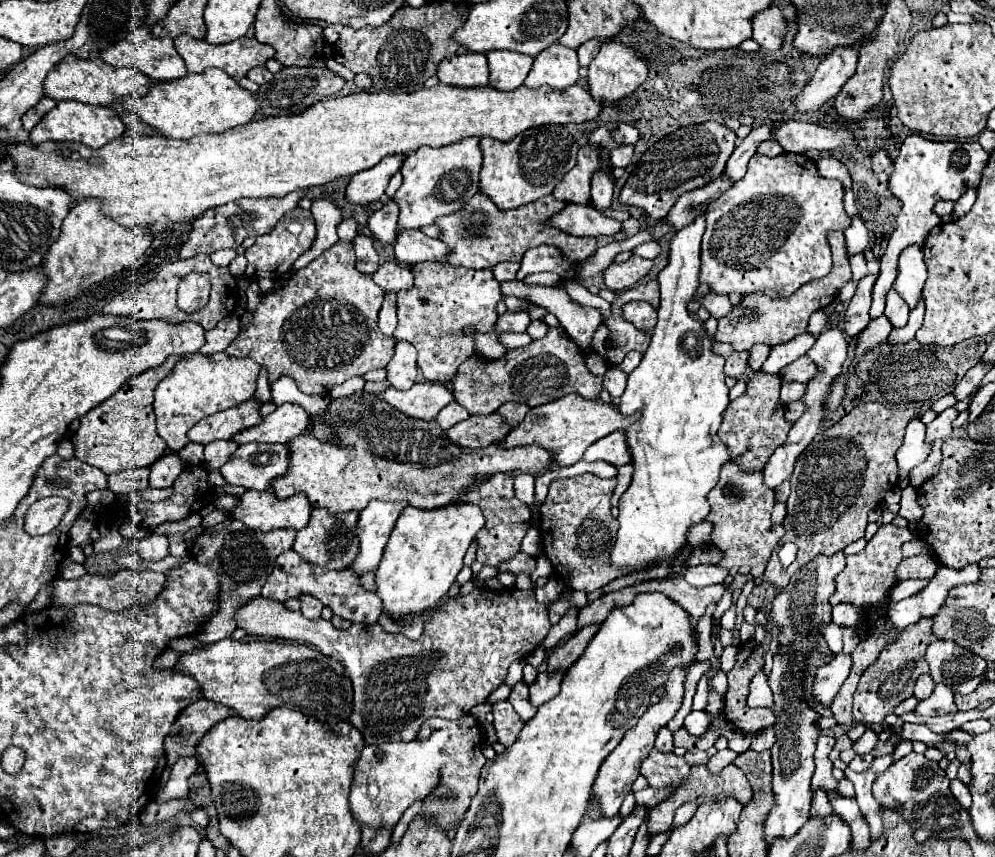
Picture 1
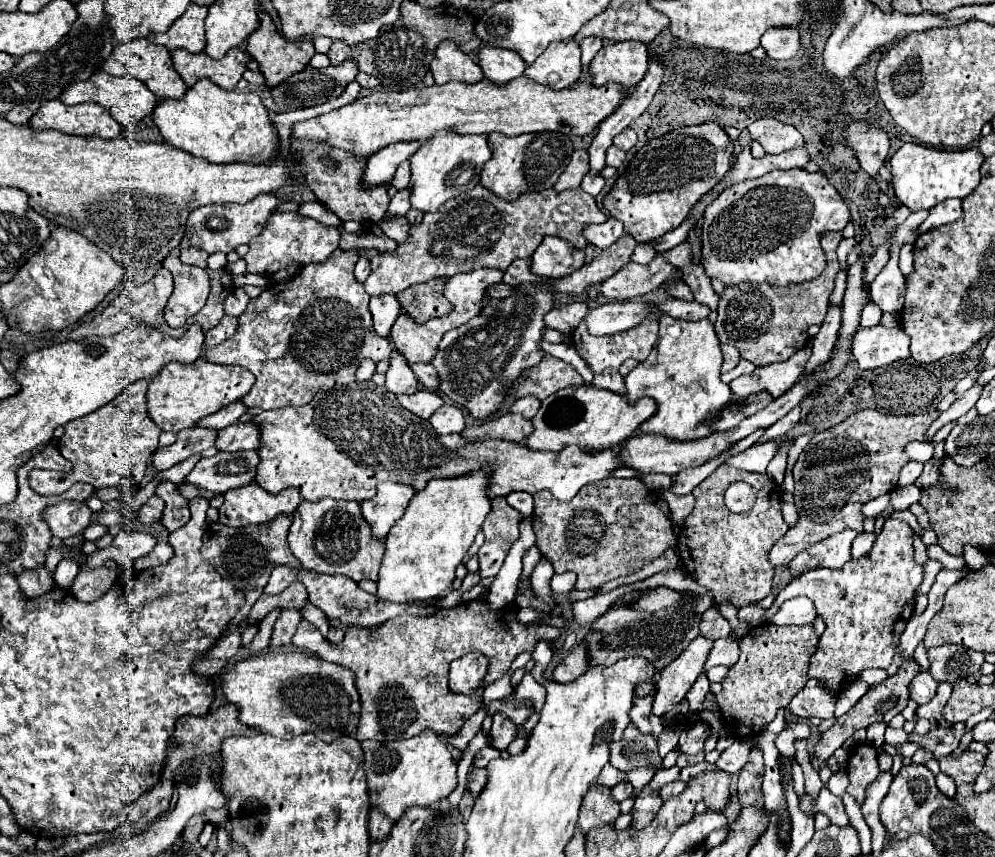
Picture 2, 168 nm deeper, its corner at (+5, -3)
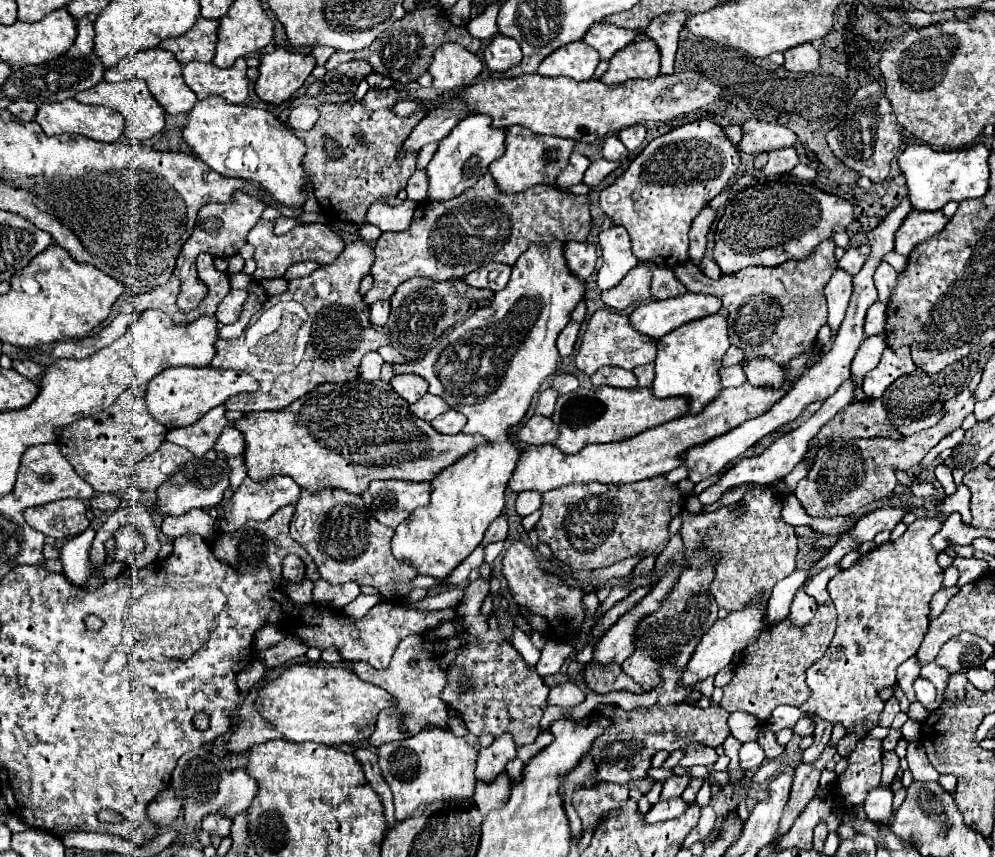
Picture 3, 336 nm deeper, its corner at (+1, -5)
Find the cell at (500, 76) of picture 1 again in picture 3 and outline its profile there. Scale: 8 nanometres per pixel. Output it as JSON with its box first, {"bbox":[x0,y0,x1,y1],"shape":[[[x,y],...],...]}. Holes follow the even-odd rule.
{"bbox":[484,34,522,72],"shape":[[[496,34],[494,40],[488,44],[484,50],[484,60],[490,70],[504,72],[522,60],[522,50],[520,44],[514,38],[508,38],[504,34]]]}

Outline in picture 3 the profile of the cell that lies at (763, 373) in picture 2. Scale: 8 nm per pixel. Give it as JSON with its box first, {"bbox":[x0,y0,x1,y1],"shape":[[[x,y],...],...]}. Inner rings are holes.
{"bbox":[742,356,784,384],"shape":[[[762,356],[744,362],[742,370],[750,384],[780,384],[780,376],[784,376],[784,372],[780,372],[780,364]]]}

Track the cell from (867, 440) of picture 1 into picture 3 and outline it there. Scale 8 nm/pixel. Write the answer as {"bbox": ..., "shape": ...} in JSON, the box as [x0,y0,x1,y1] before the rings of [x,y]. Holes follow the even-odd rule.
{"bbox":[794,390,976,518],"shape":[[[962,390],[952,400],[944,402],[946,416],[928,430],[916,432],[912,436],[904,436],[900,440],[888,438],[866,438],[866,440],[844,440],[838,444],[828,444],[820,448],[814,468],[798,482],[794,494],[808,516],[814,518],[836,518],[836,516],[850,516],[852,512],[868,506],[882,496],[888,496],[896,486],[896,470],[910,470],[916,466],[944,436],[952,434],[960,428],[962,420],[972,414],[976,404],[972,390]]]}

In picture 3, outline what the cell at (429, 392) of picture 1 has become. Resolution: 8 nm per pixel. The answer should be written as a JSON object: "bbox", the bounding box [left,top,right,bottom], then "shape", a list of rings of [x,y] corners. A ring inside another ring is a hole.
{"bbox":[410,394,450,422],"shape":[[[426,394],[422,400],[418,400],[416,404],[412,404],[410,410],[412,410],[418,418],[422,418],[422,420],[426,420],[426,422],[432,422],[436,416],[448,412],[450,408],[448,408],[448,404],[446,404],[442,398],[432,396],[432,394]]]}

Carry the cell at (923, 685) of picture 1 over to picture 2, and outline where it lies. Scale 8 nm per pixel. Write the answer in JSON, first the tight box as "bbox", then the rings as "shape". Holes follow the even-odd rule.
{"bbox":[910,670,938,704],"shape":[[[924,670],[924,672],[916,674],[916,678],[910,682],[910,698],[916,704],[926,704],[936,694],[936,686],[938,686],[938,682]]]}

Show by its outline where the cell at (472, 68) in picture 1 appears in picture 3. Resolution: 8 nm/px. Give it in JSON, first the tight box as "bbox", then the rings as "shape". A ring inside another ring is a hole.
{"bbox":[428,42,482,90],"shape":[[[448,42],[434,52],[434,60],[428,72],[434,78],[434,88],[454,90],[478,78],[478,74],[482,72],[482,62],[464,46]]]}

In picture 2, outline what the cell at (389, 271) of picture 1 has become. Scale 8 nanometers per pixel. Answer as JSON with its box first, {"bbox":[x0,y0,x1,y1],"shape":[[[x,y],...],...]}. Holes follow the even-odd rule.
{"bbox":[364,184,608,296],"shape":[[[478,184],[460,194],[460,198],[444,202],[436,214],[424,214],[420,226],[412,228],[412,238],[424,240],[424,248],[408,244],[398,246],[394,254],[372,256],[372,272],[364,288],[370,296],[400,294],[412,284],[478,268],[496,268],[504,272],[516,258],[532,256],[532,250],[536,250],[544,236],[556,236],[568,240],[576,250],[586,250],[586,240],[582,238],[584,224],[600,224],[606,220],[608,216],[600,210],[596,198],[580,188],[564,192],[542,190],[522,194],[516,202],[504,202]]]}

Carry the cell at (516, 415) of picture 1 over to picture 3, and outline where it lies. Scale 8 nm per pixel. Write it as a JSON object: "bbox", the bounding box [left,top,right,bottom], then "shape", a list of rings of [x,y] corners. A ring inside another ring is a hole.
{"bbox":[536,388,558,416],"shape":[[[548,388],[548,390],[540,392],[538,406],[536,406],[536,414],[542,414],[542,416],[552,416],[552,414],[554,414],[556,400],[558,400],[558,392],[556,392],[554,388]]]}

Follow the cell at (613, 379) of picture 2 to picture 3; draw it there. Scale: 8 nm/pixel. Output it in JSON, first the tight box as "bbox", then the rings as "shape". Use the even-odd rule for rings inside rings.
{"bbox":[592,368,638,388],"shape":[[[600,368],[594,376],[592,376],[592,386],[600,388],[600,386],[616,386],[616,388],[638,388],[638,380],[630,370],[622,370],[622,368]]]}

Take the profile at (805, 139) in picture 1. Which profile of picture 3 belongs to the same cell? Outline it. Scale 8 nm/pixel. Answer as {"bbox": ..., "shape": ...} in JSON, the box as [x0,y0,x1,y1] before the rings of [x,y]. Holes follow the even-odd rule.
{"bbox":[738,120,796,154],"shape":[[[746,120],[742,124],[742,140],[738,142],[738,150],[746,154],[760,154],[772,152],[780,148],[788,148],[796,142],[796,134],[790,128],[780,126],[776,122],[762,122],[762,120]]]}

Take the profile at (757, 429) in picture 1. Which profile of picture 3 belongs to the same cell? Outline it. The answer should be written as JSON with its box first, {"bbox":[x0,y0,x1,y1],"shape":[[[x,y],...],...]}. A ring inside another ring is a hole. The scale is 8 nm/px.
{"bbox":[722,346,744,366],"shape":[[[730,346],[722,358],[722,366],[734,366],[744,360],[744,352],[736,346]]]}

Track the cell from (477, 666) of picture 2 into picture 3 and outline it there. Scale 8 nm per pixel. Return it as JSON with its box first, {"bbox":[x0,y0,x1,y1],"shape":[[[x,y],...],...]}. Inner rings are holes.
{"bbox":[440,580,548,746],"shape":[[[474,580],[464,588],[464,598],[456,608],[456,620],[464,624],[460,636],[462,644],[456,660],[448,664],[446,688],[440,698],[462,714],[462,720],[470,734],[482,736],[512,734],[516,746],[532,744],[540,732],[540,718],[548,708],[548,692],[544,678],[538,676],[536,668],[526,664],[514,650],[510,640],[504,636],[496,614],[482,614],[482,602],[488,596],[490,582]]]}

